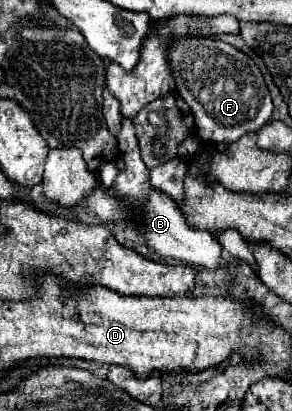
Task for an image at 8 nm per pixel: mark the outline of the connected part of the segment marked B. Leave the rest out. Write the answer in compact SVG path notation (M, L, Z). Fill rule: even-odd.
M130 119L122 121L122 131L118 133L118 149L120 149L120 157L124 161L124 169L118 171L114 183L108 187L108 191L126 205L126 209L130 213L130 223L136 227L138 239L160 257L172 257L172 259L192 265L192 267L216 271L222 261L222 245L208 231L198 231L196 227L190 227L190 223L188 223L186 215L182 213L182 209L178 207L178 203L164 191L150 185L150 179L148 179L150 171L146 169L146 165L140 159L140 149L138 149L138 141L136 141Z

